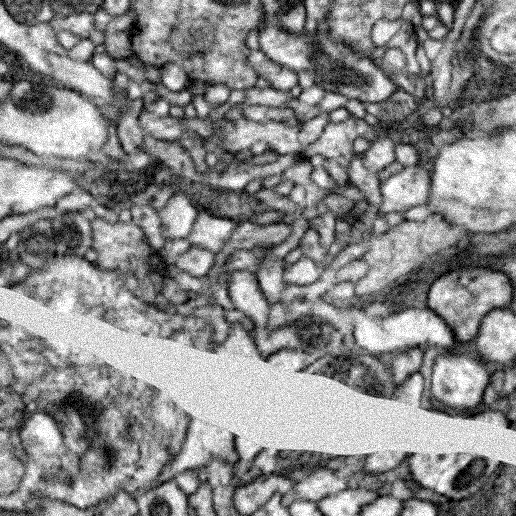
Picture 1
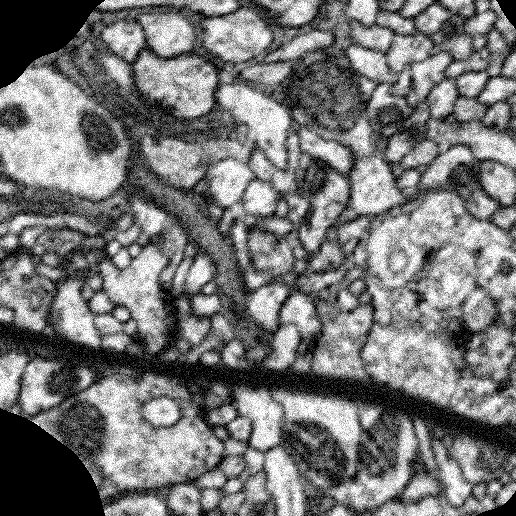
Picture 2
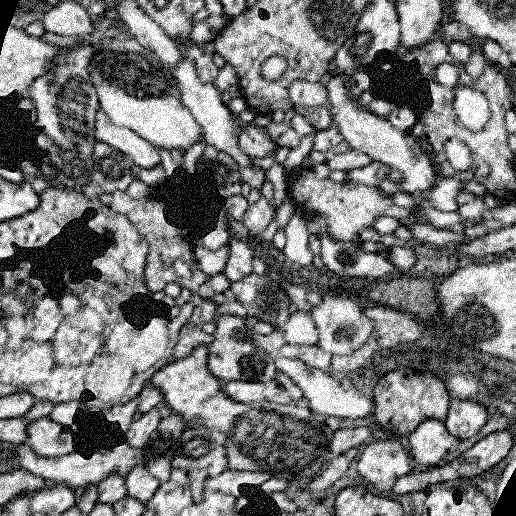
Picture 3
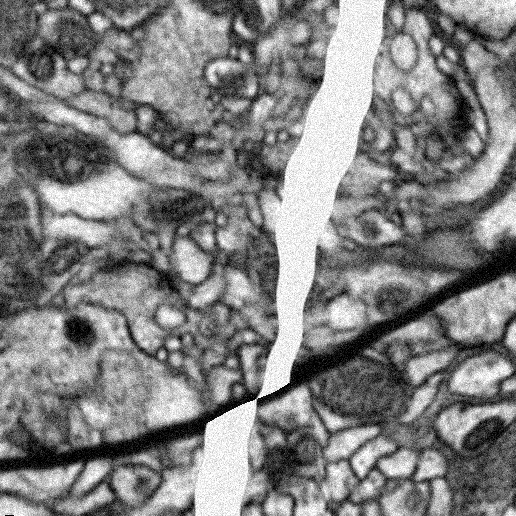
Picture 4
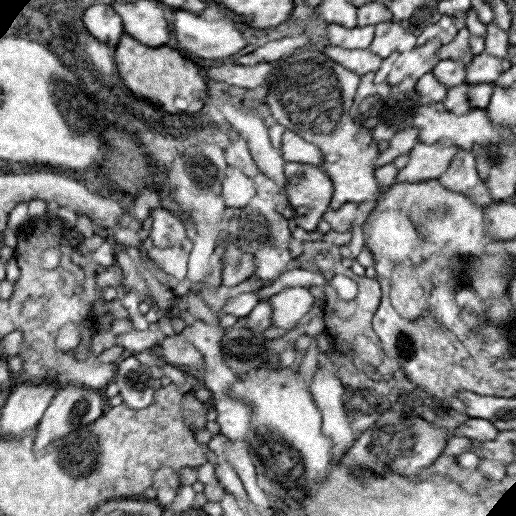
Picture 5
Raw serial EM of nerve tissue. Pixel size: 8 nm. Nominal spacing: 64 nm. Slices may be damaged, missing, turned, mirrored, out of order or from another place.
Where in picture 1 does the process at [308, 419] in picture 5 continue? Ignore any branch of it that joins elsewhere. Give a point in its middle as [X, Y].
[53, 123]

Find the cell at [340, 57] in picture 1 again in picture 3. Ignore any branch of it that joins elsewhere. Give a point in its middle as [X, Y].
[370, 135]

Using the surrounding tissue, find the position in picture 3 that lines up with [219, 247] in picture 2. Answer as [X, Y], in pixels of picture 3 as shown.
[296, 275]

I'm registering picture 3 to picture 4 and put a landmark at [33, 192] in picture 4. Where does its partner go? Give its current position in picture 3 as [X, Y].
[97, 92]

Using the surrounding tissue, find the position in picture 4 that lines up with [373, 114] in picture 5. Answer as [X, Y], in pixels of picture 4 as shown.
[299, 447]

